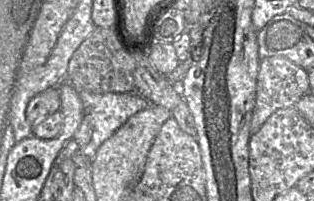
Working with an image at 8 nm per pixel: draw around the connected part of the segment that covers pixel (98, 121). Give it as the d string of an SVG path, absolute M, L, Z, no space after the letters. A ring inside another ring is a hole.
M88 91L79 92L83 104L84 118L88 118L93 125L93 133L89 143L79 149L82 154L94 159L99 147L109 139L131 116L139 111L148 108L150 102L136 92L133 93L91 93Z

